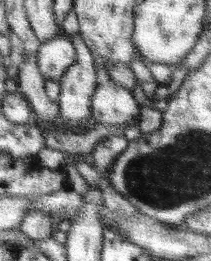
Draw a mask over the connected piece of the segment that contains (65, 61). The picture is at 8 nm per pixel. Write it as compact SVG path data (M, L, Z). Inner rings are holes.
M61 34L41 43L36 60L44 80L59 84L67 68L76 60L76 49L68 36Z

